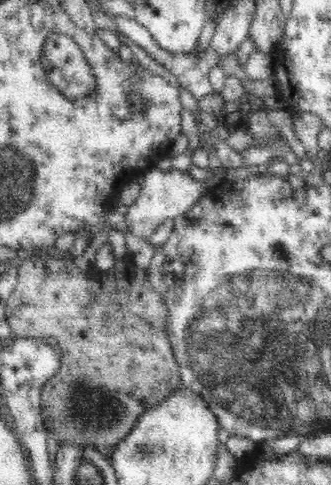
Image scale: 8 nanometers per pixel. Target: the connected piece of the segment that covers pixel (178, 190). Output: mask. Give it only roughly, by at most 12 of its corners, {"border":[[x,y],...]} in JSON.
{"border":[[174,167],[154,171],[124,207],[125,227],[149,240],[212,189]]}

